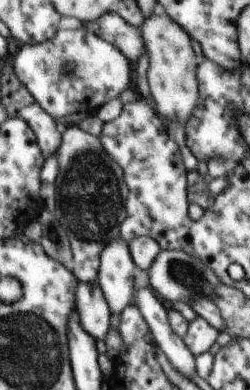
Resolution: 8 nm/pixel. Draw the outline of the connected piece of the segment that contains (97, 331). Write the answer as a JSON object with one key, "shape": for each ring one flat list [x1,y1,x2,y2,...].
{"shape":[[98,280,92,283,78,282,76,310,79,311,80,317,82,318,82,325,96,338,96,340,105,340,111,328,111,314,113,314,113,312,104,292,100,289]]}

